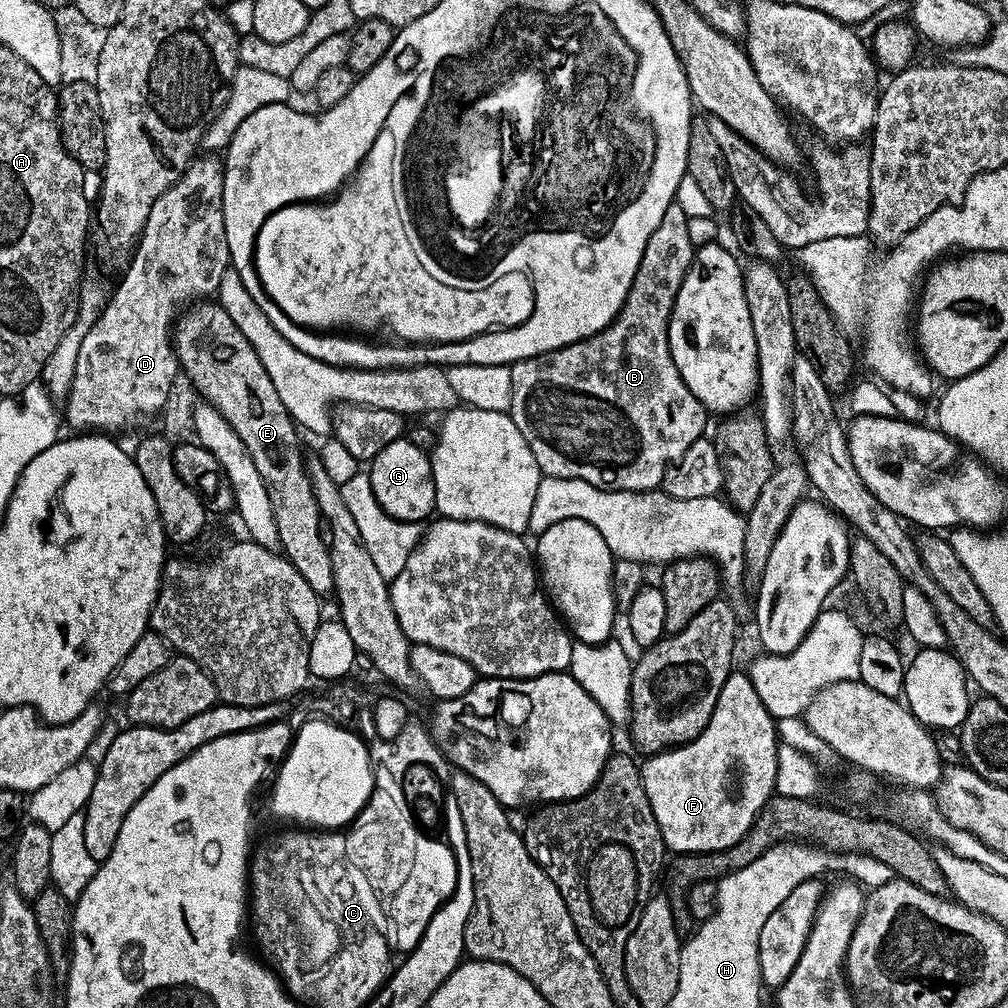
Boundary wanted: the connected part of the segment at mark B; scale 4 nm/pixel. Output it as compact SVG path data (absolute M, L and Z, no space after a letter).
M673 202L662 214L662 222L654 229L654 234L646 242L646 250L642 250L642 262L638 262L638 274L634 274L634 282L628 291L626 302L620 308L615 320L608 327L599 332L597 336L591 336L585 340L579 340L573 344L562 346L558 350L543 352L530 358L522 358L510 366L511 370L511 406L509 416L522 430L522 436L538 462L541 473L554 478L574 478L586 482L606 491L632 491L649 492L659 489L663 482L663 475L668 467L682 459L683 454L690 448L694 440L703 437L705 433L708 411L704 404L698 402L698 398L682 382L678 370L674 366L674 358L670 354L670 342L668 341L668 327L670 326L670 314L674 310L674 298L678 298L678 286L682 286L682 278L686 278L686 270L690 270L694 255L694 243L692 244L692 228L686 211Z

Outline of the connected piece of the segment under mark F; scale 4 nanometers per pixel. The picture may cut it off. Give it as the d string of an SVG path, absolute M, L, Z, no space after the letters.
M740 670L733 671L732 675L726 678L726 682L718 694L718 702L714 706L714 714L710 714L710 722L702 730L702 734L698 734L698 738L694 738L689 744L682 744L678 748L670 748L663 752L649 755L646 759L648 761L643 761L640 769L642 782L646 790L646 798L650 798L650 810L654 810L654 818L662 830L665 849L672 854L722 851L739 842L750 830L757 814L762 810L763 804L774 795L776 771L778 770L777 747L776 721L772 719L772 715L768 713L766 706L762 706L762 698L758 698L758 694L754 690L751 675L744 673L743 676Z

